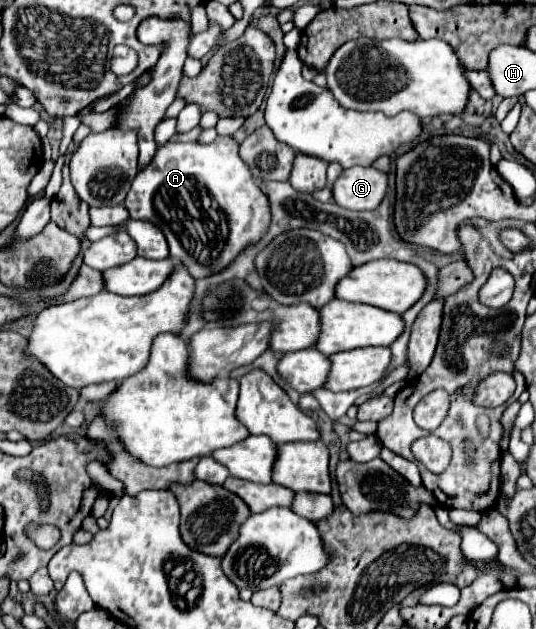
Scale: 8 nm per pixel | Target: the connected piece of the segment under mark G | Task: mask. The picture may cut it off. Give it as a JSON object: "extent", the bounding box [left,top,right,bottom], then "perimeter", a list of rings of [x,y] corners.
{"extent":[333,166,389,210],"perimeter":[[[353,166],[333,184],[333,200],[347,210],[377,210],[389,190],[387,174],[373,166]]]}

